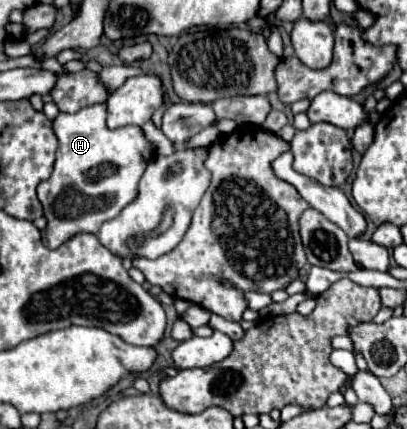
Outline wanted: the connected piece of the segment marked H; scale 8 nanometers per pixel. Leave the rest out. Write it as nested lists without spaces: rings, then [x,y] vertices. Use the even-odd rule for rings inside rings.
[[[106,103],[90,105],[80,109],[78,113],[60,113],[54,119],[54,133],[58,137],[58,151],[52,175],[38,185],[38,199],[44,207],[44,217],[48,221],[46,231],[42,231],[42,241],[50,249],[58,249],[76,233],[98,233],[102,223],[114,219],[134,197],[136,185],[146,169],[146,165],[154,159],[154,149],[142,127],[122,127],[110,131],[104,123],[106,119]]]

